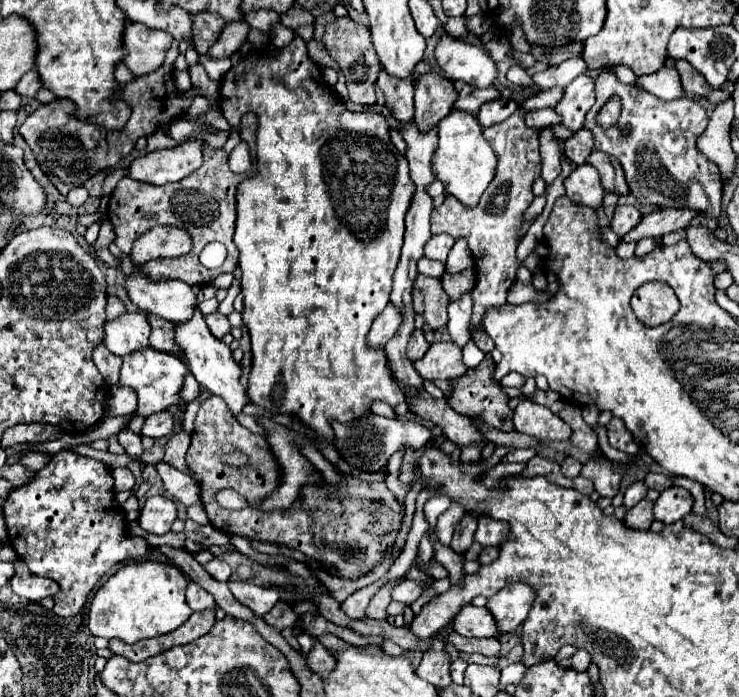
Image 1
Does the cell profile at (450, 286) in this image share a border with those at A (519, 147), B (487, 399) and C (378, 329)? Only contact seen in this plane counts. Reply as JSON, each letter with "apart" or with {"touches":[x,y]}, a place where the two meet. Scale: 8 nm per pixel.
{"A":{"touches":[475,278]},"B":"apart","C":"apart"}

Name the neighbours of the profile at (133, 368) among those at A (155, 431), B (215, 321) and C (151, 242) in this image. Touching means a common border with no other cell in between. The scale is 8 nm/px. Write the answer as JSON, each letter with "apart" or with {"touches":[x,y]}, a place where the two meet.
{"A":{"touches":[155,413]},"B":"apart","C":"apart"}

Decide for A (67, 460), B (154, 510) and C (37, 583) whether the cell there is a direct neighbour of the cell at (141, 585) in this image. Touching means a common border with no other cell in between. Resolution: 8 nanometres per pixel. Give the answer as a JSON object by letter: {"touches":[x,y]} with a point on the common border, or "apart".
{"A":{"touches":[114,569]},"B":"apart","C":"apart"}

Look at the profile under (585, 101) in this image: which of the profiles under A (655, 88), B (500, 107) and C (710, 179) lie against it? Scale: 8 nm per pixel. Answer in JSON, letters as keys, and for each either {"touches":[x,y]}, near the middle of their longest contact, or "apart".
{"A":"apart","B":"apart","C":{"touches":[593,105]}}

